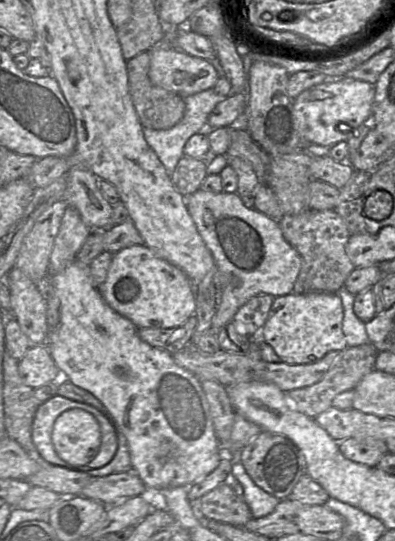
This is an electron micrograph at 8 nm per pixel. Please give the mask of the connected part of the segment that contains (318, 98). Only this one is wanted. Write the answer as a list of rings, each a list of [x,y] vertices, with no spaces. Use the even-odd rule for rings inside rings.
[[[328,77],[327,81],[303,91],[294,99],[296,129],[305,144],[330,148],[347,141],[355,128],[370,122],[374,96],[373,84],[353,78]]]

